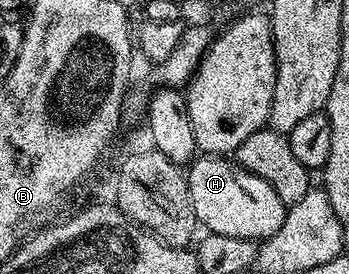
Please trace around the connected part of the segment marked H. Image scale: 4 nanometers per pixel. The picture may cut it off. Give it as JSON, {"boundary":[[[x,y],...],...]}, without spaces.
{"boundary":[[[193,158],[186,178],[196,222],[211,234],[263,241],[278,233],[286,210],[284,202],[270,185],[266,185],[266,181],[262,181],[262,177],[251,175],[231,158]]]}

